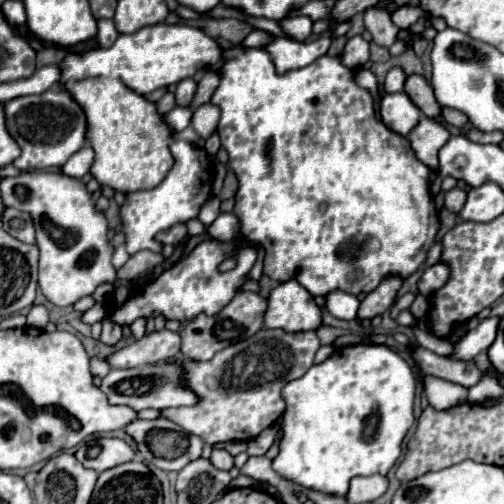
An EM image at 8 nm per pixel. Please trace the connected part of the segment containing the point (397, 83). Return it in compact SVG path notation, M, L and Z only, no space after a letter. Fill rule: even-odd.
M392 68L384 80L384 88L386 92L402 92L404 84L406 84L406 72L402 68Z

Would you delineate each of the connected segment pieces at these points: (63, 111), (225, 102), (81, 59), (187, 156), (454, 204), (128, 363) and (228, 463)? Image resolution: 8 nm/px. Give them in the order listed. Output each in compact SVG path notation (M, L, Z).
M50 88L38 96L14 98L4 104L4 112L8 132L22 148L22 156L14 162L14 166L20 170L60 168L74 152L86 144L86 116L64 90Z
M264 48L224 50L224 60L226 62L222 66L222 80L210 102L222 110L220 124L218 124L218 136L230 156L230 168L236 174L238 184L240 184L236 192L236 204L234 204L234 214L240 220L240 234L248 238L250 242L258 242L260 246L264 246L264 252L266 252L264 274L278 282L298 280L312 296L328 296L330 292L336 292L336 290L344 290L348 294L358 296L360 292L362 294L372 292L388 276L404 280L412 276L418 268L422 268L426 264L428 250L434 244L438 228L440 228L440 218L438 218L436 204L434 204L434 198L430 194L430 184L428 184L430 168L424 166L424 162L416 158L406 136L400 136L384 126L384 122L376 114L372 92L356 84L356 72L344 66L340 56L326 54L314 60L310 66L278 74L270 54Z
M154 24L154 26L144 26L134 34L120 34L118 40L112 44L112 48L98 48L98 50L86 52L86 54L70 52L60 64L62 66L60 82L82 80L82 78L98 78L98 76L114 76L114 78L120 78L134 92L150 94L156 88L176 84L184 78L192 78L200 70L216 68L220 64L220 60L222 60L220 44L214 38L210 38L208 34L204 34L200 28L186 26L186 24L170 24L170 26L168 24Z
M174 140L170 150L176 162L168 172L168 176L164 178L164 182L152 190L140 190L140 192L128 194L126 204L120 208L120 220L124 224L128 254L136 254L140 250L162 252L162 244L156 242L154 236L178 222L188 222L190 218L198 216L200 206L210 196L212 168L210 168L210 162L206 160L206 152L202 148L194 150L190 142L184 142L184 140Z
M456 186L456 188L452 188L452 190L446 192L444 206L446 206L448 210L452 210L452 212L460 212L462 206L464 206L464 202L466 202L466 190L462 190L462 188Z
M164 328L162 332L152 332L150 336L144 336L142 340L134 342L132 346L112 354L108 358L108 364L114 368L136 368L144 364L164 362L178 354L180 354L180 336Z
M212 450L212 456L210 456L212 464L220 470L230 470L234 466L234 456L228 454L226 450Z

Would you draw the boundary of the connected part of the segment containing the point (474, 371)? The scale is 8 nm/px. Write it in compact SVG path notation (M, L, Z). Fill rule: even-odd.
M422 346L412 350L412 356L420 364L424 374L432 374L432 376L444 378L444 380L460 384L464 388L476 386L484 376L484 372L474 362L444 358L444 356L438 356L438 354L422 348Z

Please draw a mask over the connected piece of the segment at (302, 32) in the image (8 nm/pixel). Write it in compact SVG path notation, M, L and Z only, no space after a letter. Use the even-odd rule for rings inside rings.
M296 16L296 18L286 18L280 22L284 32L292 36L294 40L308 40L312 36L312 20L308 16Z

